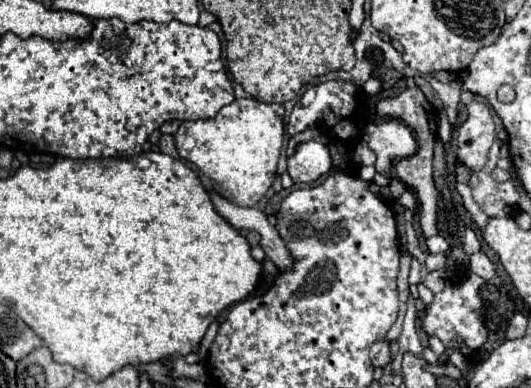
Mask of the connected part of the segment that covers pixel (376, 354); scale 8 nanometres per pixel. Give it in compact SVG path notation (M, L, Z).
M377 341L371 347L371 361L375 367L385 367L391 363L391 353L389 353L389 343L387 341Z

